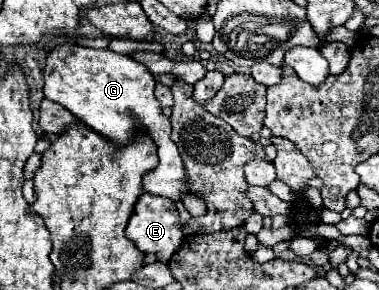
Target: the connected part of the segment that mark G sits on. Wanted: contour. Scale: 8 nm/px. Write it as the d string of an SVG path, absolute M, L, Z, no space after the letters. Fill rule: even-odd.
M60 45L48 53L44 69L44 97L60 103L74 113L92 131L104 135L112 145L124 147L134 141L138 131L150 135L158 147L158 167L146 173L144 191L152 195L166 195L174 201L182 201L184 193L194 193L188 185L188 173L180 159L178 147L172 141L170 119L162 113L160 103L154 97L154 75L130 55L120 55L110 49L90 49Z

